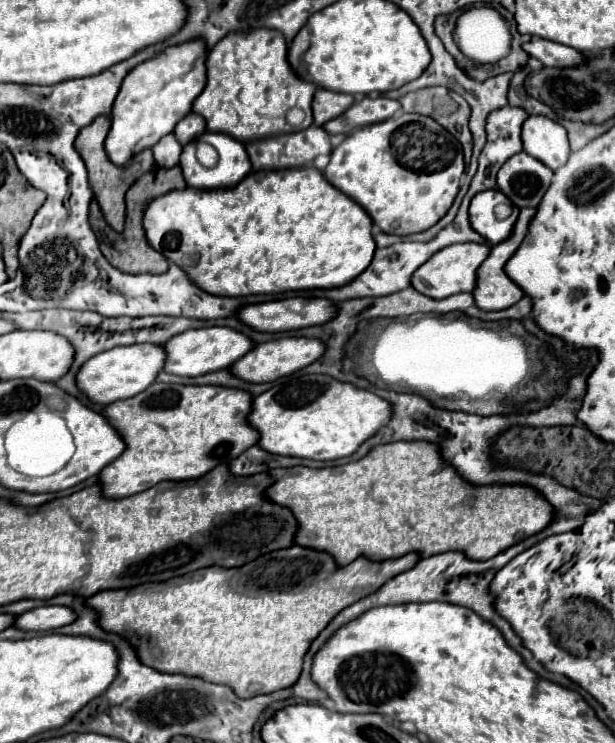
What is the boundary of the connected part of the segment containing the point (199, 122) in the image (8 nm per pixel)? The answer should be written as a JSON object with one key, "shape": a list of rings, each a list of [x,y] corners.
{"shape":[[[188,113],[186,119],[182,119],[178,123],[178,127],[174,129],[174,137],[178,139],[180,145],[188,145],[194,139],[198,139],[204,133],[204,129],[206,129],[204,119],[198,117],[198,115],[194,115],[194,113]]]}

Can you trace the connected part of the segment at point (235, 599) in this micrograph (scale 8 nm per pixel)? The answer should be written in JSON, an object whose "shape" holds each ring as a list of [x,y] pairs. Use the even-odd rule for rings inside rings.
{"shape":[[[408,553],[398,559],[372,561],[368,557],[358,557],[346,567],[340,567],[324,581],[306,587],[306,591],[272,591],[258,597],[250,597],[242,591],[230,589],[230,579],[239,568],[206,567],[186,575],[174,577],[164,582],[148,582],[134,589],[112,589],[92,595],[86,603],[100,613],[100,625],[104,631],[112,631],[130,639],[138,651],[140,659],[154,669],[164,673],[184,673],[196,675],[210,683],[226,683],[234,687],[236,695],[254,697],[260,693],[274,693],[278,689],[292,687],[302,673],[304,655],[310,643],[320,635],[322,629],[338,615],[342,609],[378,591],[386,581],[408,571],[420,561],[418,553]]]}

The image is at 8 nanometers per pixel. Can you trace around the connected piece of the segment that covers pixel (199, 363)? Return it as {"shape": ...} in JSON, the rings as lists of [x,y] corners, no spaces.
{"shape":[[[204,327],[204,329],[190,329],[184,331],[180,335],[174,335],[166,345],[166,367],[164,371],[174,373],[174,375],[182,375],[182,377],[198,377],[198,375],[206,375],[212,371],[220,371],[220,369],[228,369],[232,367],[240,357],[244,357],[248,351],[252,351],[256,345],[254,341],[240,333],[234,331],[230,327]]]}

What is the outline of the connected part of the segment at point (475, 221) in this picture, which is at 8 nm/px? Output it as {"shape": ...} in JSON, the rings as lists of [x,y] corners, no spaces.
{"shape":[[[498,189],[482,191],[470,203],[470,223],[478,233],[484,235],[484,239],[490,245],[502,243],[504,239],[510,237],[520,213],[520,209],[514,207],[514,213],[510,217],[498,219],[494,215],[494,207],[500,203],[510,203],[510,199],[506,199],[506,195],[502,195]]]}

